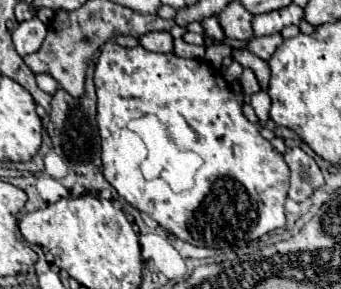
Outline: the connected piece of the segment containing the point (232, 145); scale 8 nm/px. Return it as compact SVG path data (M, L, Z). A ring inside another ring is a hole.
M108 41L102 47L102 53L98 57L96 63L96 71L94 71L94 85L96 85L96 93L98 93L98 129L100 129L100 137L102 137L102 163L104 163L104 177L106 181L138 211L150 215L160 227L164 227L166 231L170 231L172 235L176 235L178 239L196 245L196 247L212 247L212 249L222 249L222 251L230 251L230 249L238 249L244 247L246 243L262 237L268 231L274 231L278 227L286 225L286 215L284 215L284 203L286 203L286 193L288 193L288 179L290 179L290 171L288 165L282 157L282 153L278 153L270 141L266 141L258 127L254 123L250 123L244 113L242 113L242 105L236 97L236 93L228 87L228 83L222 79L222 75L212 69L208 63L204 63L202 59L182 59L174 53L154 53L144 49L142 45L134 47L134 49L124 49L112 41ZM144 115L156 115L168 129L168 137L172 139L172 143L150 143L146 145L146 141L142 137L138 137L136 133L132 133L128 129L128 123L132 119L144 117Z

